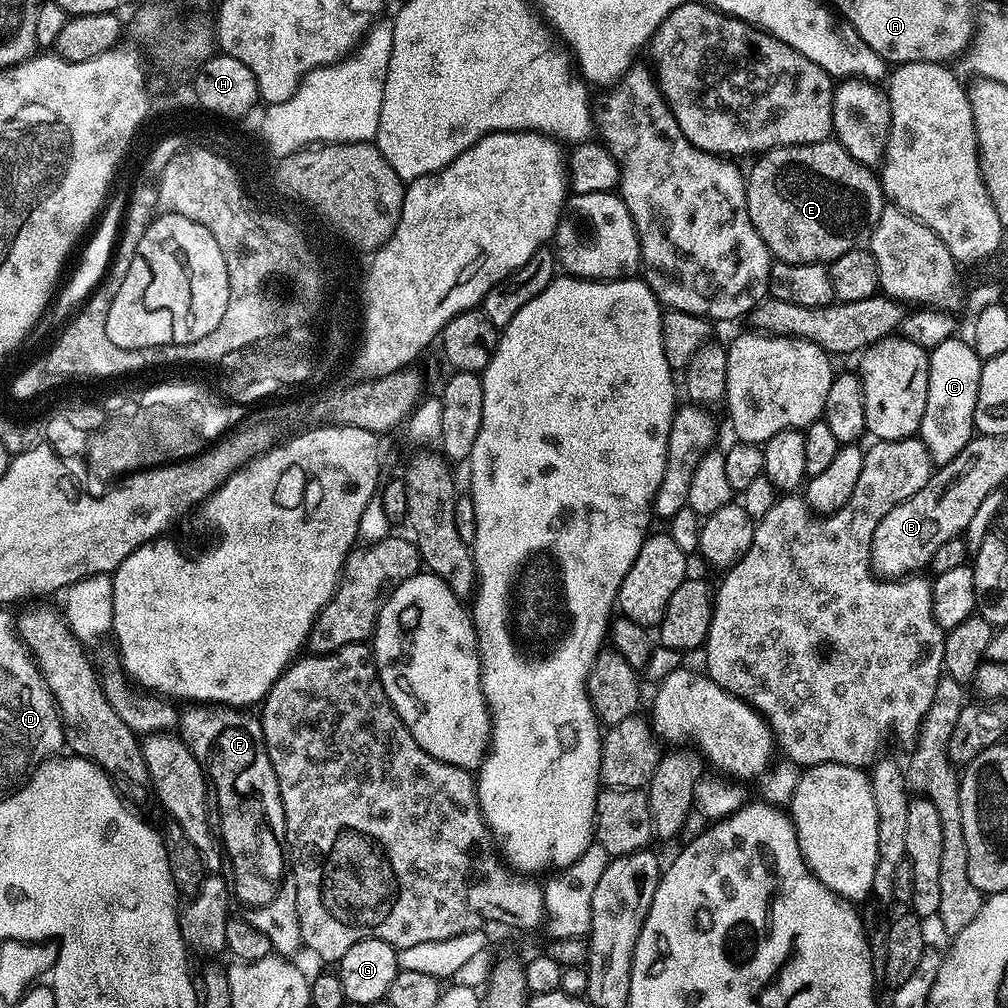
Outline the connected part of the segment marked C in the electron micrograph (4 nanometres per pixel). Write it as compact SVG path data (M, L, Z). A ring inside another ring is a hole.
M953 338L928 352L926 410L918 438L926 446L933 465L948 464L971 442L976 423L974 406L978 402L981 358L967 339Z

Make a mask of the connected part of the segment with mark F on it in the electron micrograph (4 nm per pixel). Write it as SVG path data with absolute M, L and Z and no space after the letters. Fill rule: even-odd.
M188 706L185 712L181 711L178 716L178 735L181 740L187 744L188 749L196 755L198 762L204 768L204 774L207 783L210 785L210 796L214 801L214 824L218 829L218 840L222 845L223 855L226 857L226 864L232 867L234 882L231 881L230 888L240 900L240 908L243 919L250 922L250 926L254 926L254 930L260 930L262 934L270 940L270 946L273 953L283 958L292 958L296 951L301 951L302 941L300 938L300 923L298 922L298 906L296 905L296 887L294 886L294 878L290 875L290 861L286 855L286 845L284 843L284 811L282 810L282 798L278 790L278 782L274 774L274 766L268 757L268 751L264 745L264 735L262 734L262 726L259 719L255 715L251 716L251 711L241 710L238 708L229 708L227 706Z

